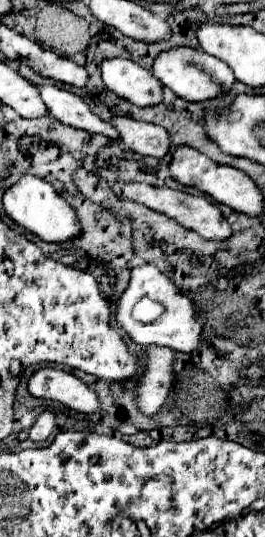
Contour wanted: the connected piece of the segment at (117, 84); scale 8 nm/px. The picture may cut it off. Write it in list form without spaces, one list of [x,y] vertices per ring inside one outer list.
[[[104,59],[102,81],[118,97],[128,99],[138,107],[156,105],[162,101],[162,85],[158,79],[130,59]]]

